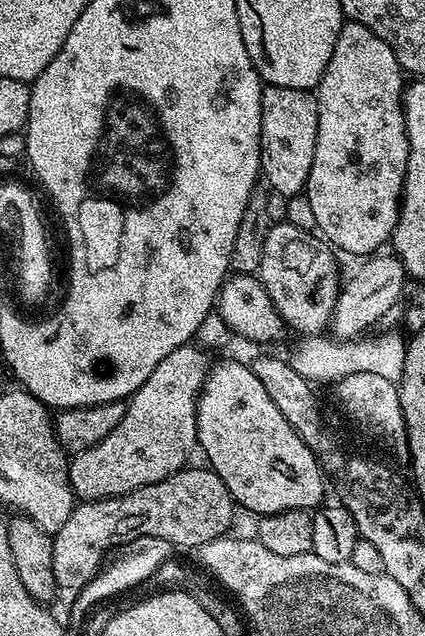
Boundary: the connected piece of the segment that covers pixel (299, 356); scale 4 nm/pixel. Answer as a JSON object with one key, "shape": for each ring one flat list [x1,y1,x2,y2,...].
{"shape":[[396,332,373,336,335,340,324,334,301,335,286,357,299,375,314,384,319,384,319,382,334,384,345,378,351,378,354,372,373,372,375,375,397,383,404,371,407,341]]}

